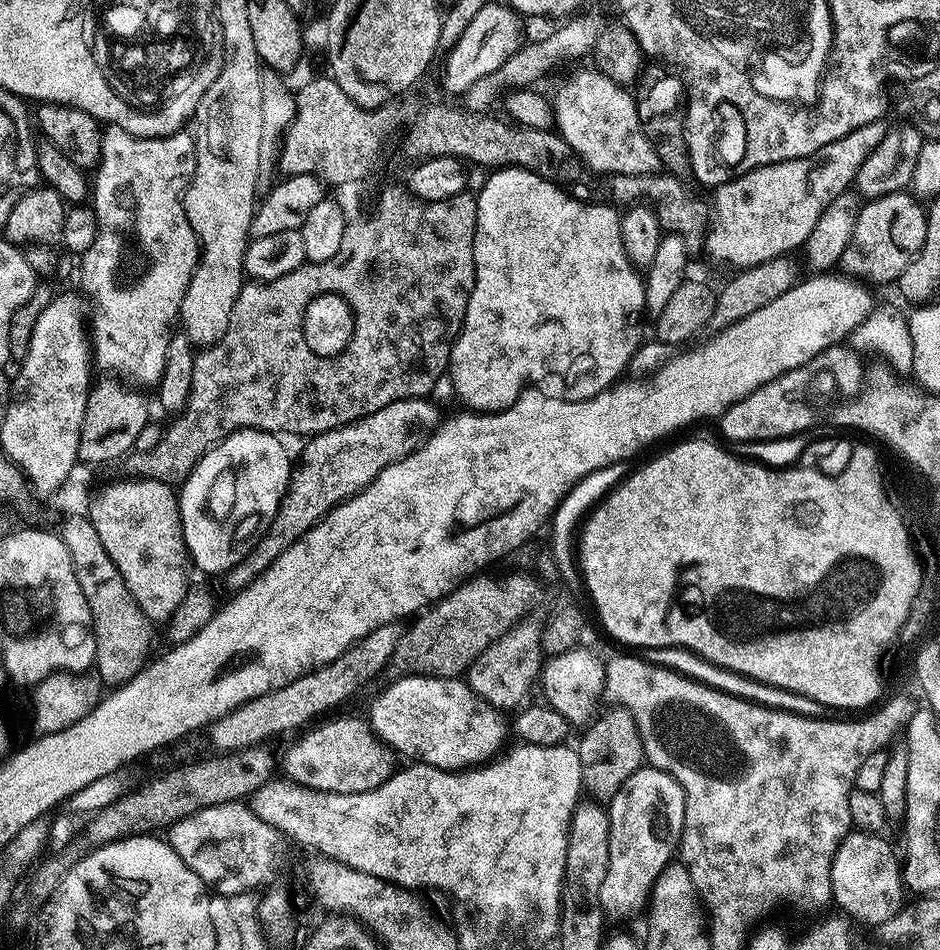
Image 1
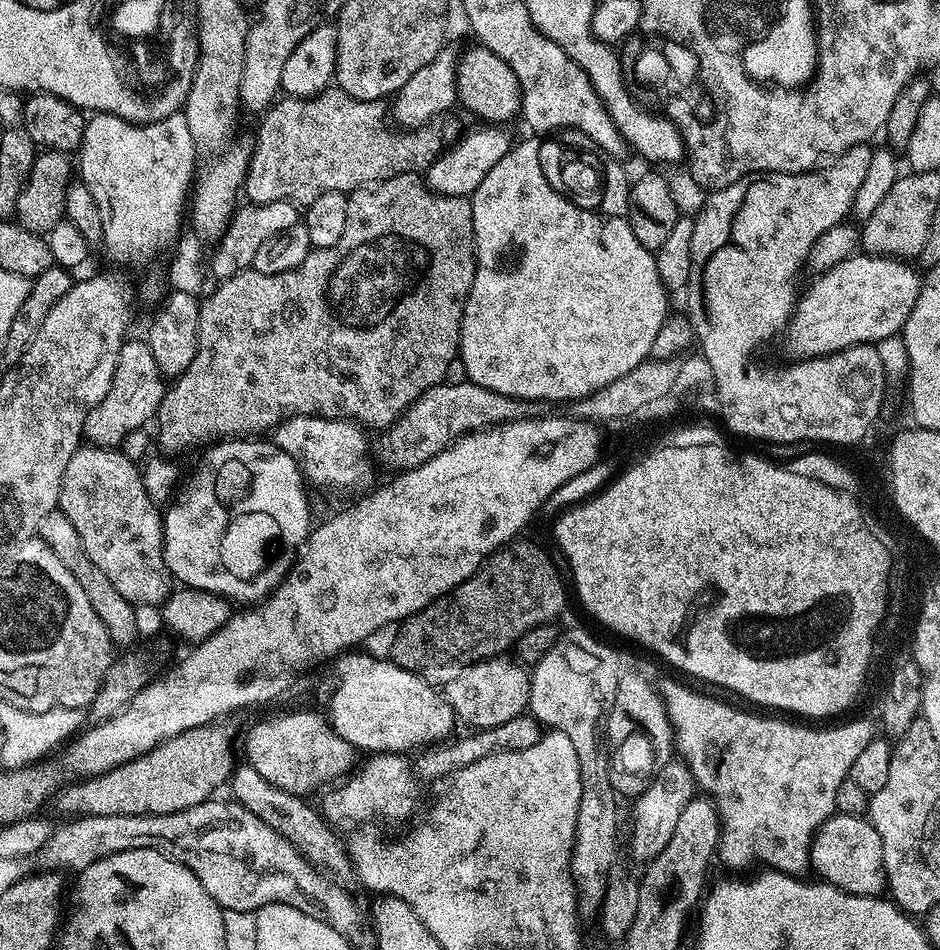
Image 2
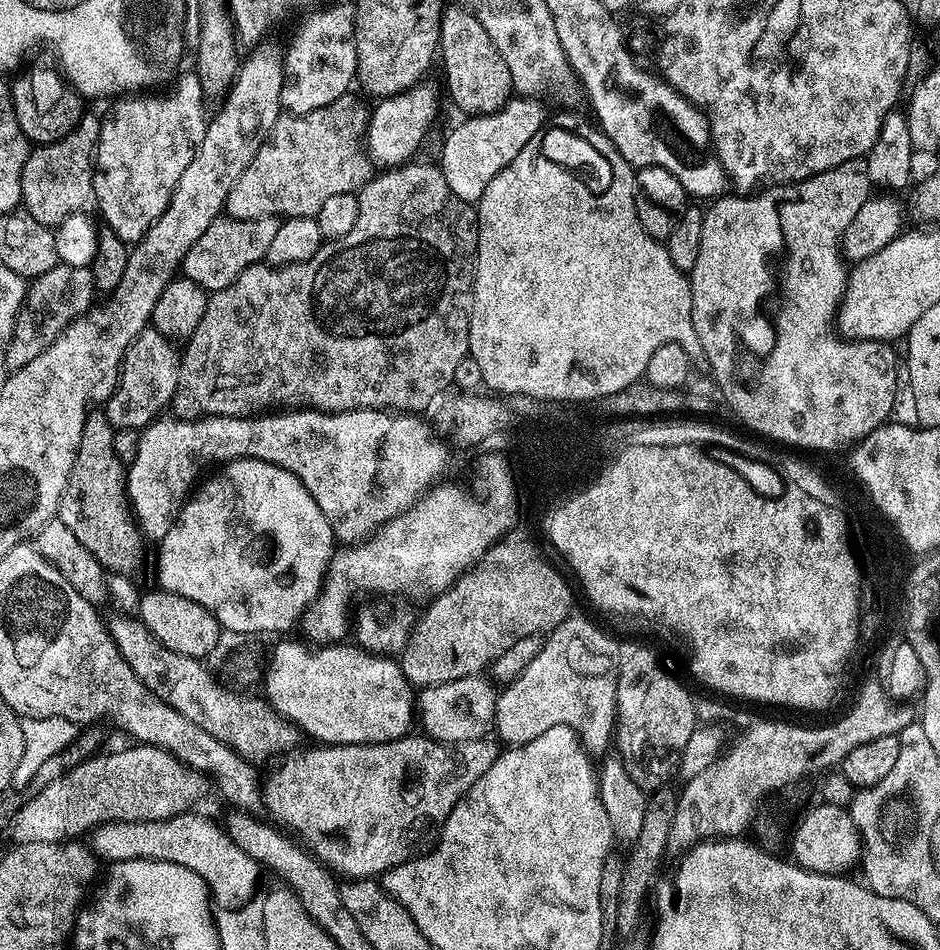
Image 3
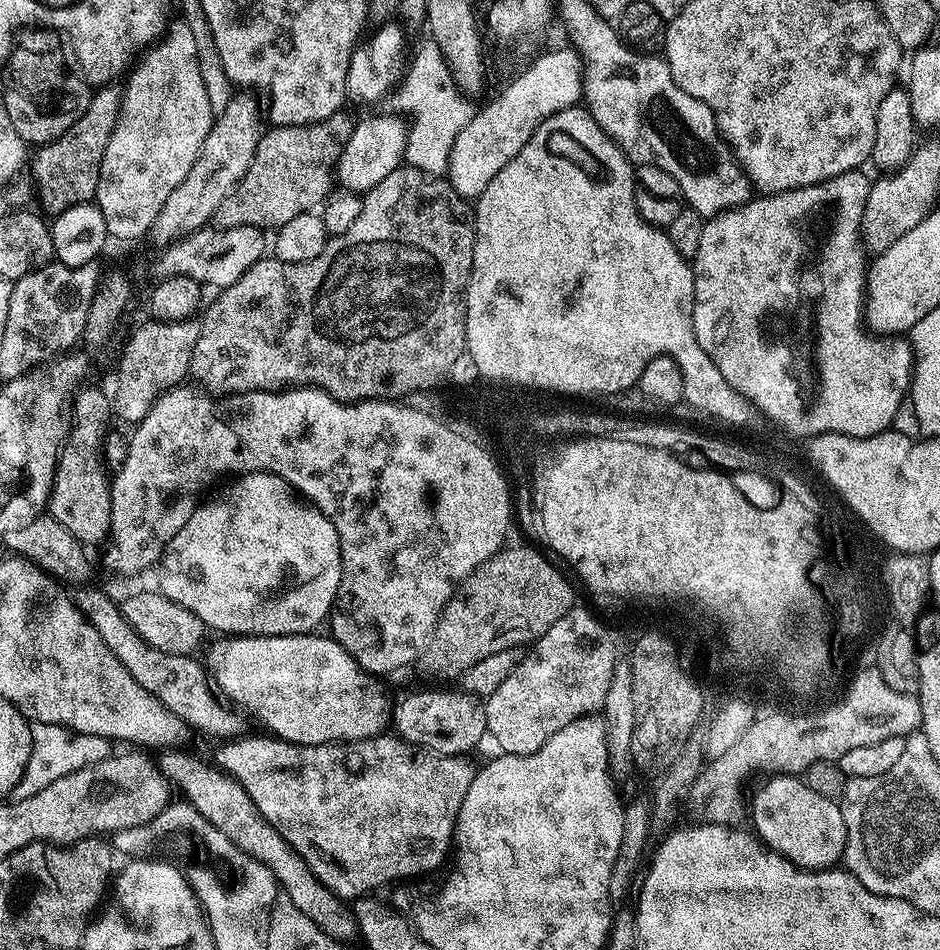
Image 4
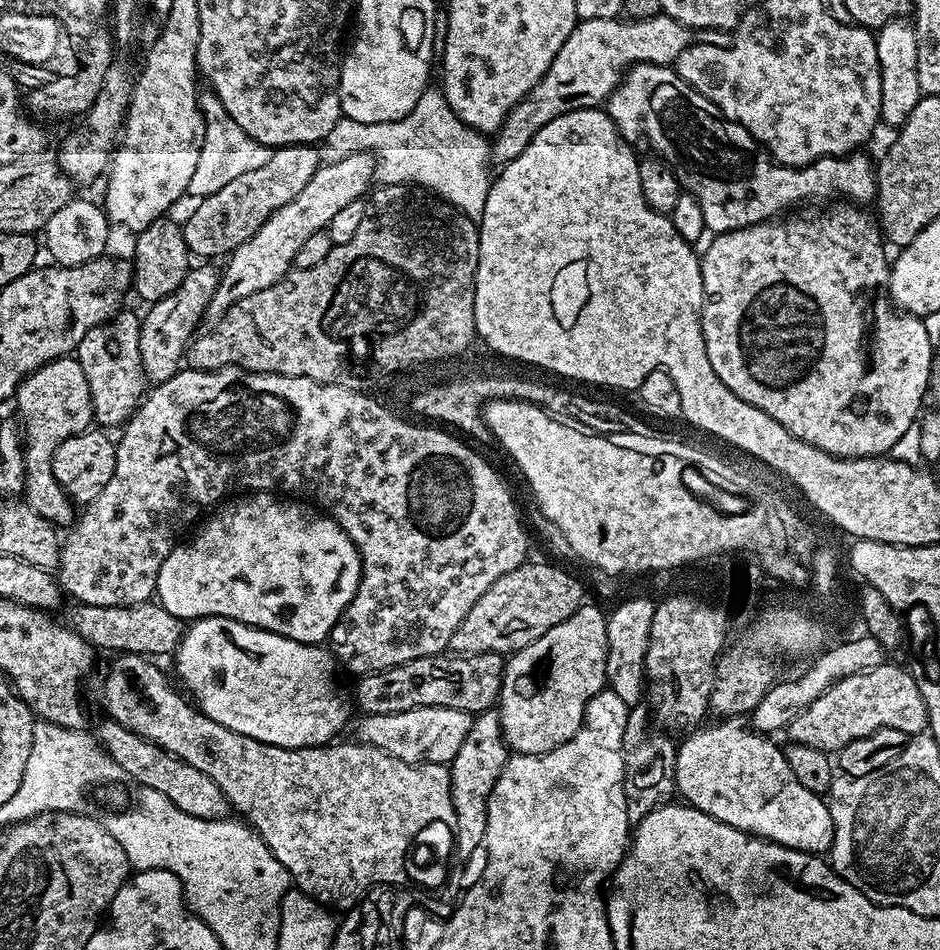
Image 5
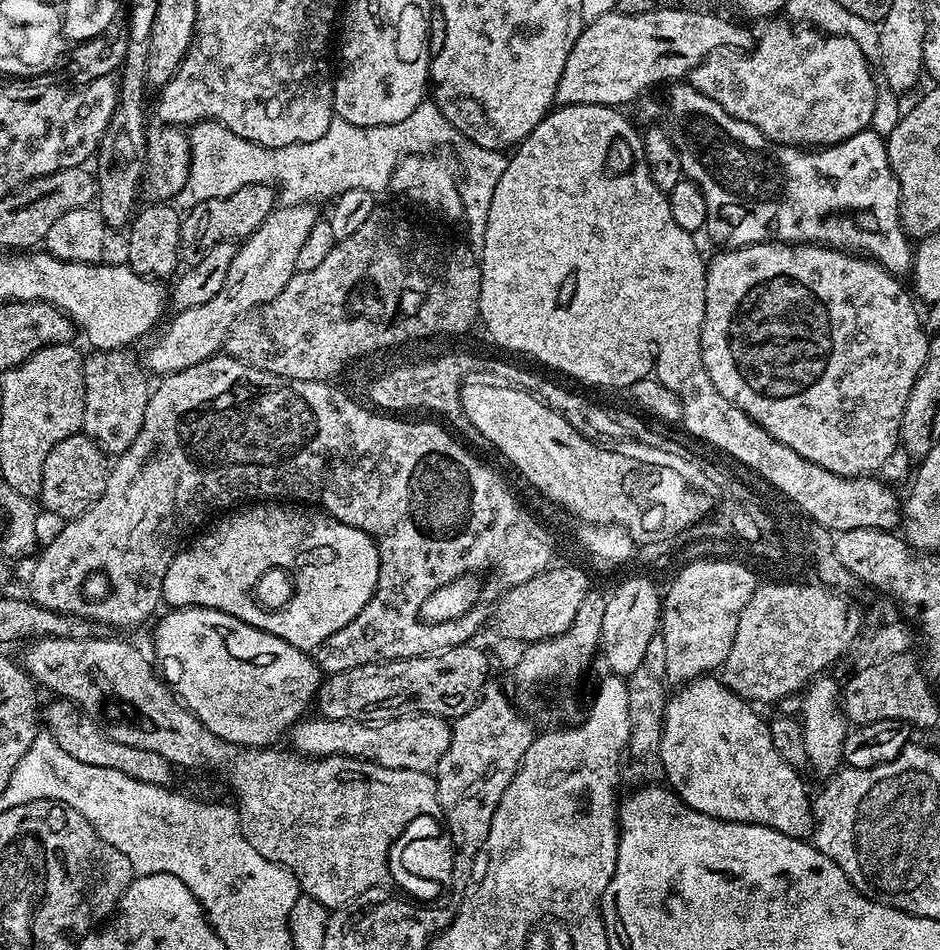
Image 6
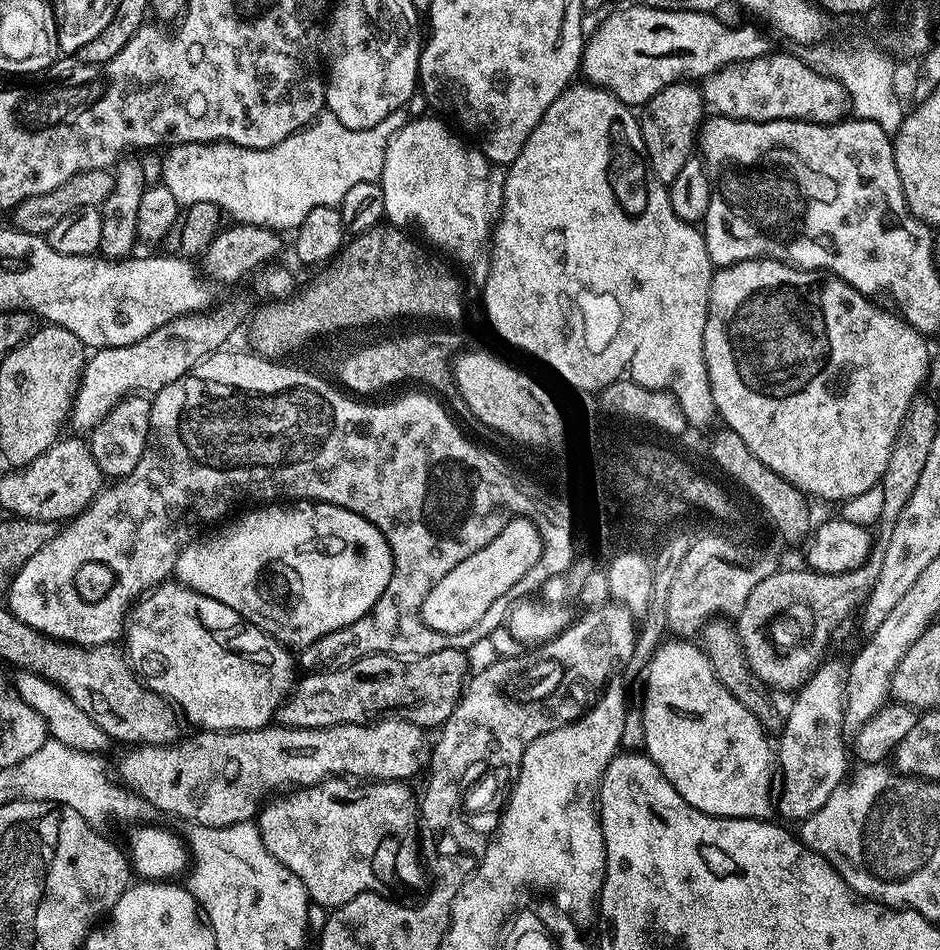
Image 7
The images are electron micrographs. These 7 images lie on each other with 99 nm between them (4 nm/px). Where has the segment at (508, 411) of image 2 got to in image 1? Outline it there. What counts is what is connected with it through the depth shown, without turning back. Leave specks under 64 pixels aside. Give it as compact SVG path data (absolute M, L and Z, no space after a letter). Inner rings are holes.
M409 398L390 402L390 406L369 416L364 416L352 424L335 428L329 432L320 432L311 437L305 443L308 445L305 446L300 460L298 456L295 461L292 480L288 483L288 493L284 496L283 503L280 504L279 516L272 519L263 535L241 555L239 562L223 577L225 586L232 588L233 593L241 592L246 585L254 582L257 576L265 572L286 549L294 546L294 542L298 542L298 538L302 538L302 534L306 534L319 520L327 516L329 512L333 512L343 500L357 496L367 484L374 482L374 478L378 478L378 474L382 474L382 470L386 470L386 466L406 458L412 452L417 452L423 447L442 424L439 410L430 401L431 399L428 398Z

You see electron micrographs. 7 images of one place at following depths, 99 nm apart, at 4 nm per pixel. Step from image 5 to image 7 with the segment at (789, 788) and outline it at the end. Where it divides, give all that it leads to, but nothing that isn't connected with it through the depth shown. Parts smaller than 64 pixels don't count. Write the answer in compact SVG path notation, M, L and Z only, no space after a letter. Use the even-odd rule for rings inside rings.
M684 638L665 639L649 663L646 678L648 681L644 684L644 702L642 702L645 724L645 740L642 748L658 766L658 770L662 770L662 774L670 782L670 786L674 786L674 790L678 790L678 794L682 794L682 798L686 798L686 802L690 802L690 806L711 816L733 816L743 820L771 821L778 812L777 805L774 803L774 785L778 780L777 749L774 747L773 741L772 744L768 741L769 733L760 725L758 718L754 718L754 714L750 714L750 710L746 710L746 706L742 706L742 702L738 702L738 698L734 698L734 694L730 694L730 690L726 690L726 686L722 686L722 682L718 682L718 678L714 674L714 666L710 666L710 658L705 654L703 647L696 645L695 648L692 642Z

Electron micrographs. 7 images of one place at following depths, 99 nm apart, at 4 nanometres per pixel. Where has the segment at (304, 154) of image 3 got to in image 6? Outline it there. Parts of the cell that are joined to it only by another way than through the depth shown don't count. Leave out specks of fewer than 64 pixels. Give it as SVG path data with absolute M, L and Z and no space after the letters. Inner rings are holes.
M250 184L242 186L240 190L234 190L229 196L222 198L210 198L206 202L198 202L193 208L183 213L180 221L180 250L185 257L195 258L201 256L207 248L213 248L215 244L221 244L227 240L233 242L243 241L264 219L277 207L278 200L273 189L266 184Z

